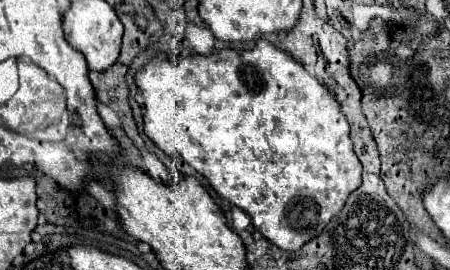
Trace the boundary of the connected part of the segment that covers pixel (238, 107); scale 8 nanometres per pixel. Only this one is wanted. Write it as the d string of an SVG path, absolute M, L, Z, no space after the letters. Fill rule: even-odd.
M258 40L256 46L252 50L246 50L246 52L222 50L222 52L216 52L212 56L206 56L208 64L200 64L202 60L204 60L204 56L170 60L166 54L160 54L146 68L142 68L136 74L136 84L138 84L138 88L142 90L142 96L144 96L144 110L146 110L144 132L146 132L146 136L166 154L174 154L174 152L182 154L182 158L196 172L206 176L206 180L212 184L216 194L220 198L228 200L230 204L238 206L240 210L244 210L252 218L254 228L266 240L270 240L274 246L278 246L280 250L290 250L290 252L300 250L306 242L320 236L320 232L330 222L330 218L334 218L344 208L348 194L352 194L352 190L356 190L362 182L362 166L360 166L358 156L352 150L352 140L348 136L348 122L346 122L346 118L340 110L340 104L332 96L332 92L328 88L324 88L312 74L308 74L290 54L282 52L280 48L276 48L274 44L270 44L266 40Z

